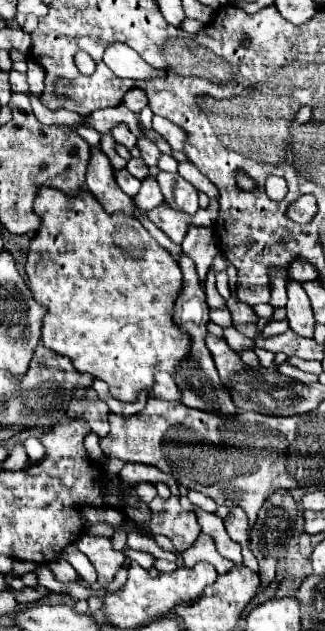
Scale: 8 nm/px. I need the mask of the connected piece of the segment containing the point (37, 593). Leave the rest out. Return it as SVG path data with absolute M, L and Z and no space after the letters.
M25 587L21 593L17 593L17 601L23 603L23 605L29 605L29 603L35 603L37 599L41 599L41 597L47 597L47 595L51 595L51 591L45 589L45 587L41 587L41 589L27 589Z

